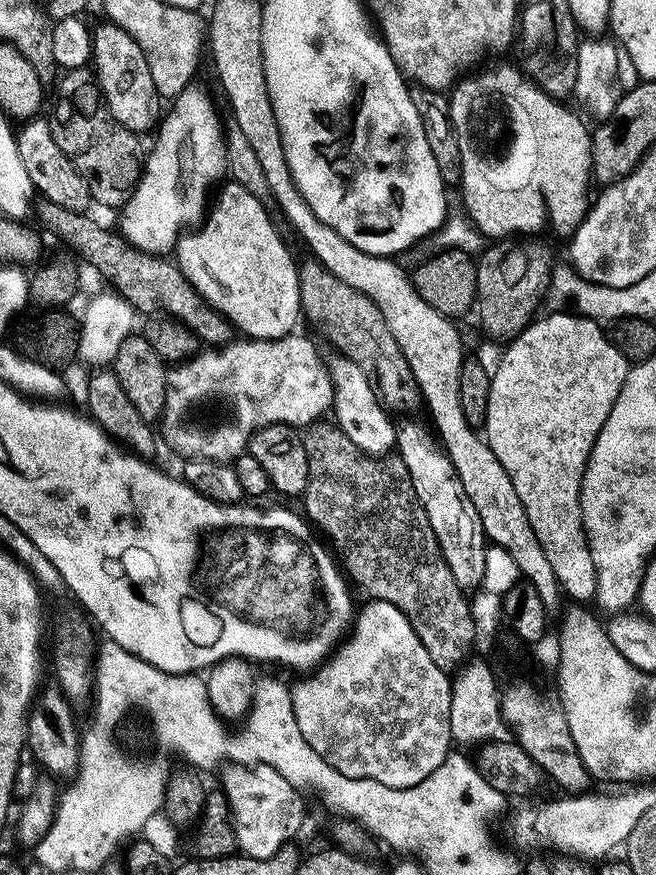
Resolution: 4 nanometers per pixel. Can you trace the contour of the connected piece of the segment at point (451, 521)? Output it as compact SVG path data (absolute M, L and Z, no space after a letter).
M416 424L401 427L398 432L398 456L409 468L418 498L425 506L430 525L437 535L442 554L453 571L454 578L465 590L479 589L484 582L486 560L486 537L482 518L478 518L474 502L470 502L462 482L456 477L456 471L447 452L429 429L428 432Z

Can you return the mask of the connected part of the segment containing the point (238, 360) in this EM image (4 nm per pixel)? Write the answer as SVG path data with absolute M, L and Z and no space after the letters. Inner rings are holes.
M293 334L282 338L281 340L248 340L239 344L233 342L227 346L217 347L215 350L204 350L192 357L191 360L173 367L168 372L168 393L165 398L165 410L162 417L162 425L164 424L164 436L162 432L163 443L169 444L178 455L184 456L185 461L189 460L213 460L219 462L235 462L249 451L252 443L252 437L263 428L273 428L275 424L282 424L285 428L295 428L297 430L307 429L317 423L321 418L333 411L334 401L336 398L336 390L334 387L334 376L324 365L324 360L320 357L320 352L301 334ZM211 404L216 404L216 420L210 413L204 412L204 408L208 408Z

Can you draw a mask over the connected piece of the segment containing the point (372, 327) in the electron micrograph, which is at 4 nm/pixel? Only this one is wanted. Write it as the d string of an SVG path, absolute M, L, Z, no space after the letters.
M308 258L305 264L299 265L299 269L303 319L309 320L336 348L348 348L353 340L358 347L372 352L372 364L376 367L374 380L378 385L379 399L393 413L412 408L416 403L419 405L422 397L410 370L410 362L398 346L394 334L390 334L390 326L386 326L386 318L382 318L382 312L378 310L375 302L358 294L358 290L346 286L344 282L338 282L338 278L334 278L334 274L330 274L330 270L326 270L326 266L322 266L315 258Z

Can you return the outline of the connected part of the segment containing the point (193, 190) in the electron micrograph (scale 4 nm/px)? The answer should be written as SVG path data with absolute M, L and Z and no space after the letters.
M189 90L175 101L174 107L176 109L172 113L170 111L167 113L159 129L160 138L156 142L156 149L153 152L151 149L147 157L144 174L140 177L140 187L122 214L124 239L136 250L156 257L171 253L179 245L185 233L205 219L214 189L229 175L226 128L220 125L220 116L216 113L215 106L208 101L207 94Z

